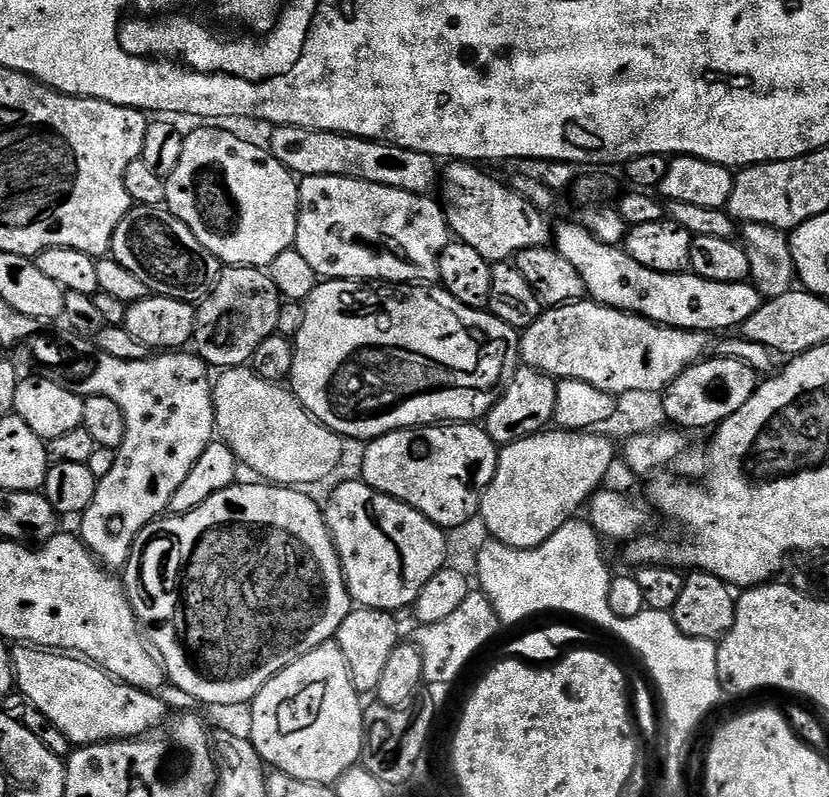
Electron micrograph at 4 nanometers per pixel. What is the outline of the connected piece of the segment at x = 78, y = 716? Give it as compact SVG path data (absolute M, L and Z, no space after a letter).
M16 646L11 649L11 654L15 687L31 704L38 706L38 710L42 710L42 714L46 714L46 718L50 718L50 722L58 726L58 730L62 730L62 734L66 734L66 738L70 738L73 745L87 746L109 740L139 738L152 729L159 728L169 715L168 708L159 700L159 695L123 684L121 680L108 675L104 669L83 658L35 646Z

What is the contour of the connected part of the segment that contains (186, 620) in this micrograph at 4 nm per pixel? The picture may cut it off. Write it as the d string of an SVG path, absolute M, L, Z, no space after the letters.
M237 482L232 487L226 490L218 490L218 494L214 494L210 498L206 498L206 502L202 502L194 510L189 512L181 512L179 514L168 514L159 520L153 520L152 523L146 525L141 532L136 535L136 541L132 547L132 553L128 559L128 563L122 572L122 583L124 585L124 591L128 594L128 601L130 606L134 610L136 619L140 621L140 627L151 647L154 649L160 661L164 663L164 670L167 679L170 684L173 684L180 692L185 692L188 696L193 696L196 700L201 700L204 704L217 704L220 708L232 708L235 704L247 705L252 701L257 694L262 690L262 686L266 686L266 682L270 682L270 678L274 678L282 671L286 666L290 666L298 658L302 658L306 654L310 654L310 650L314 650L319 644L327 644L333 639L338 630L338 626L342 626L342 622L346 618L346 614L350 614L354 607L354 601L352 596L348 593L348 587L344 584L344 571L340 565L340 559L336 553L336 547L332 541L332 535L328 529L328 523L324 521L324 513L321 505L316 505L310 497L307 496L307 491L297 490L292 486L277 486L267 482L255 482L256 484L243 484L243 482Z

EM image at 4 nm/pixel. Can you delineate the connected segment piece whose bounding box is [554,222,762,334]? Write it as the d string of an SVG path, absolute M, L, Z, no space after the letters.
M579 222L560 224L557 228L555 225L554 247L570 266L574 266L574 270L578 270L578 274L582 274L588 296L595 303L645 316L647 320L668 328L715 334L719 328L732 328L735 324L736 327L742 326L762 303L760 291L750 282L710 282L695 274L650 270L642 266L642 262L634 262L623 247L606 246L594 238L594 234L587 232Z

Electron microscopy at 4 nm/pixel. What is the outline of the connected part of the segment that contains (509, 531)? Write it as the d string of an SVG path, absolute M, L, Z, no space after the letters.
M545 430L538 433L536 436L527 436L521 440L516 440L512 444L505 444L499 449L496 457L496 473L494 478L490 482L490 486L484 492L484 497L480 500L480 511L478 513L479 519L484 519L484 524L488 527L487 535L491 539L502 542L506 546L511 548L533 548L538 546L542 542L546 542L546 538L550 538L557 532L557 530L566 523L566 521L573 519L577 515L576 512L585 507L588 501L596 495L597 492L601 491L604 479L608 476L608 471L612 468L612 463L618 460L618 448L615 448L610 441L604 436L596 436L595 431L589 430L586 432L565 432L563 430Z

